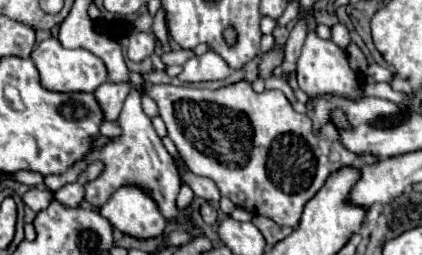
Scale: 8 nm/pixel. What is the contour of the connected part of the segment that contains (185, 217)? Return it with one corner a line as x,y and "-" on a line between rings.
132,90
124,102
124,108
118,116
118,122
122,126
122,134
120,138
114,138
112,142
108,142
108,146
100,148
100,150
92,150
92,154
88,154
88,158
84,158
82,162
76,162
76,166
72,166
72,170
68,170
62,176
46,176
44,184
48,190
56,192
62,186
76,182
80,178
80,174
92,164
92,162
102,162
104,170
98,178
90,180
84,184
86,188
86,202
92,204
94,208
102,208
110,196
122,188
122,186
138,186
140,190
144,190
156,204
160,214
174,224
188,224
192,220
192,208
178,208
176,206
176,196
180,190
180,176
178,176
178,168
172,160
172,156
168,154
168,150
164,148
160,136
156,134
152,120
142,112
140,108
140,94
136,90

